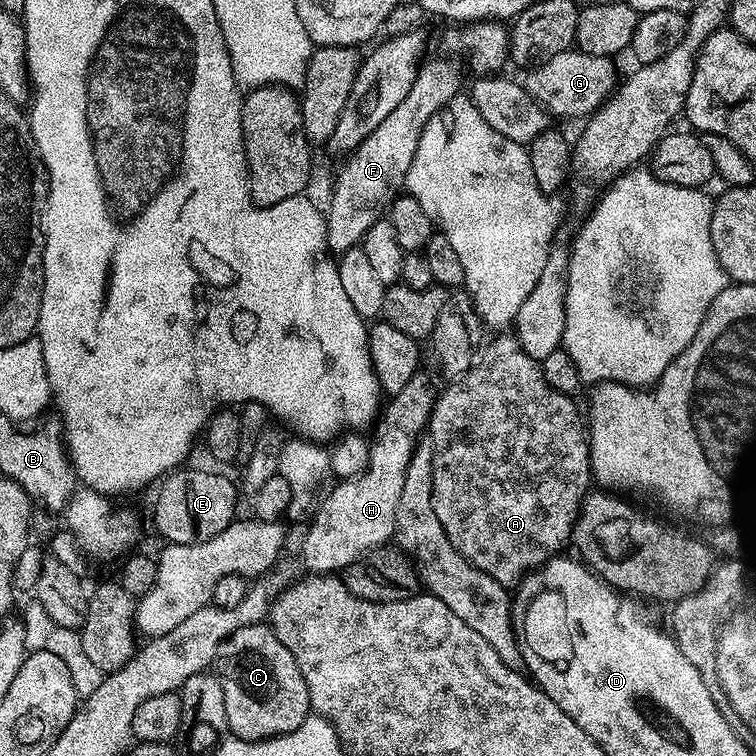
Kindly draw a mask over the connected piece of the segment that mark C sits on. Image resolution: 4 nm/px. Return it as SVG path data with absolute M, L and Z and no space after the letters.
M267 623L242 626L222 641L216 650L214 675L220 680L226 702L227 731L239 740L269 740L271 736L290 734L310 715L306 678L302 678L294 654L278 642Z

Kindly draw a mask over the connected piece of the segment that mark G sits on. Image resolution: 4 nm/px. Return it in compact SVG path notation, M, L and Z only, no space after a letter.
M569 50L566 52L559 52L558 54L554 54L554 58L550 58L549 60L545 60L543 64L535 65L531 69L532 72L528 77L522 80L524 89L533 96L536 101L539 102L541 108L547 110L553 117L556 116L581 116L581 118L587 118L592 115L593 112L596 111L597 108L600 107L601 104L604 103L605 100L608 99L609 96L612 95L614 89L618 84L618 76L616 80L616 63L617 61L610 56L599 56L598 54L586 54L585 52L579 50Z

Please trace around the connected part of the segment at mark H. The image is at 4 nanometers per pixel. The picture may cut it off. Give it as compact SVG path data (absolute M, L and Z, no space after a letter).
M418 374L402 386L383 405L382 415L375 421L376 437L368 445L368 466L357 476L336 482L328 497L320 504L304 541L300 556L307 571L312 574L336 574L348 568L359 556L370 549L387 545L396 535L394 510L398 510L398 494L406 478L406 466L416 449L416 443L425 435L432 416L434 391Z

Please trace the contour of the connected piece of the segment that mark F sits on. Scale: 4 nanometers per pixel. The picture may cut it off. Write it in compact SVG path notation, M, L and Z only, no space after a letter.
M427 59L415 76L414 84L397 109L378 126L377 130L360 143L351 153L341 170L326 210L327 244L331 253L339 254L357 247L364 234L376 219L379 219L380 207L403 187L405 174L413 164L421 132L426 122L461 93L462 78L455 61Z

